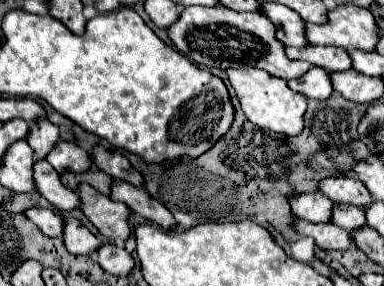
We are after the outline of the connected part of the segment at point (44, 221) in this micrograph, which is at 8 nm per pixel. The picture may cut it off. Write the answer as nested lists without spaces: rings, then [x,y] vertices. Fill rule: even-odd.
[[[32,207],[26,209],[24,215],[36,223],[40,227],[40,231],[48,237],[62,237],[62,227],[64,227],[64,219],[54,213],[52,209],[40,209],[40,207]]]

